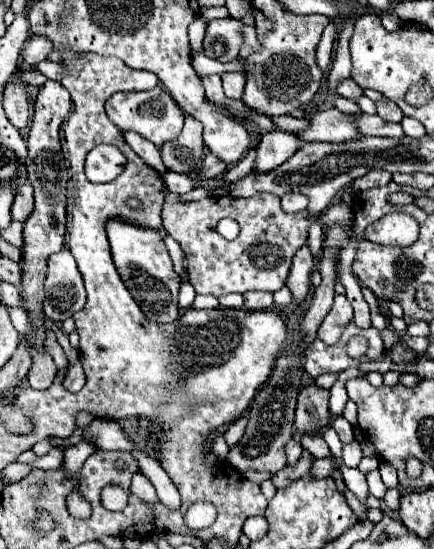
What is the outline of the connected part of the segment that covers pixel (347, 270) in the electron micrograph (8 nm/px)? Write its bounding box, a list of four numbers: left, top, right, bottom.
[163,194,369,328]

